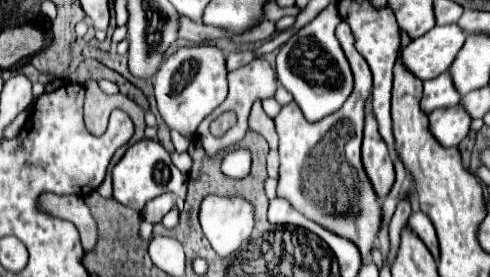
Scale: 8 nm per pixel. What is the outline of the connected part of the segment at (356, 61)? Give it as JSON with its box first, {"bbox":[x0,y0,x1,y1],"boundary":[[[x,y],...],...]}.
{"bbox":[274,22,380,258],"boundary":[[[340,22],[336,28],[336,38],[356,74],[356,88],[338,112],[320,122],[308,122],[296,102],[286,104],[274,118],[280,136],[278,196],[286,198],[306,218],[356,242],[362,258],[368,258],[380,230],[380,204],[360,162],[364,102],[372,90],[372,72],[368,70],[364,56],[356,50],[352,30],[346,22]]]}

